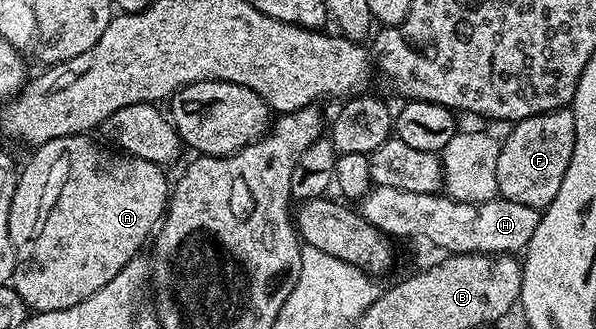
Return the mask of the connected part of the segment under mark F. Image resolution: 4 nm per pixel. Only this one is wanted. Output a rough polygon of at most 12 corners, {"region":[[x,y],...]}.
{"region":[[572,107],[500,141],[497,196],[544,210],[575,150]]}

